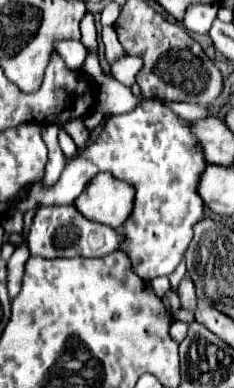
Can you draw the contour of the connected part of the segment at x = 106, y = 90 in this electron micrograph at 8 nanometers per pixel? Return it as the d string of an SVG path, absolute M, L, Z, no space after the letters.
M87 51L85 63L83 63L83 73L95 83L95 87L99 91L99 95L97 95L99 103L95 105L95 109L101 113L109 113L109 115L127 113L143 101L143 97L135 97L129 87L117 83L111 75L103 75L97 55L91 51Z

